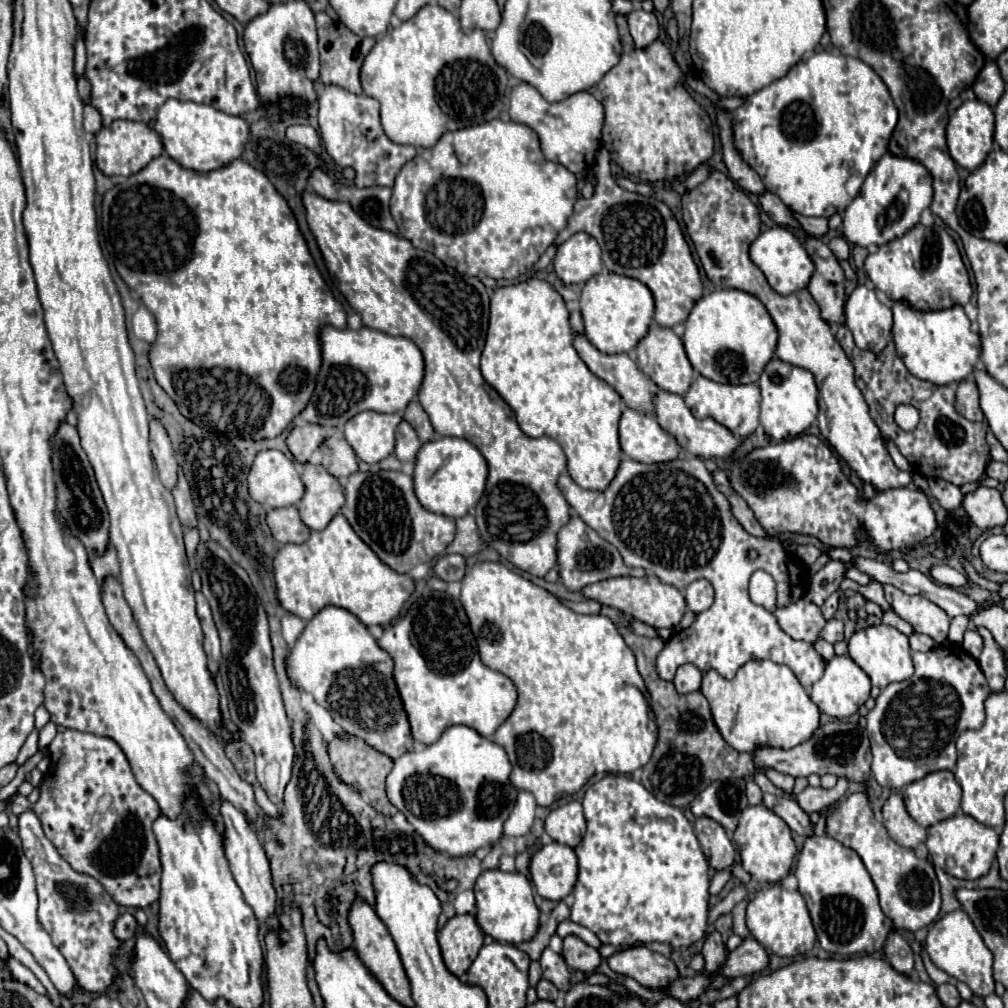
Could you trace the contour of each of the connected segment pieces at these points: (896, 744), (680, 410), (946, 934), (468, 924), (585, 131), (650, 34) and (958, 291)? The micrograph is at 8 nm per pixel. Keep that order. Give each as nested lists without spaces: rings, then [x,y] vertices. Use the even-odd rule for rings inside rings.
[[[938,646],[930,652],[914,652],[912,660],[916,668],[912,678],[888,684],[876,698],[876,706],[868,712],[866,730],[870,732],[870,746],[874,756],[872,774],[880,786],[890,786],[892,790],[900,790],[902,786],[924,778],[928,772],[954,770],[958,758],[956,740],[960,732],[968,728],[980,728],[984,724],[984,700],[990,694],[978,662],[968,652],[964,652],[962,646],[958,646],[958,654],[954,646]]]
[[[658,390],[656,392],[656,398],[654,398],[654,404],[656,404],[656,420],[658,424],[678,440],[678,444],[694,454],[694,456],[700,456],[700,458],[716,458],[716,460],[726,460],[730,458],[738,446],[742,444],[742,438],[736,438],[728,428],[724,428],[722,424],[718,424],[716,420],[712,418],[704,418],[704,420],[698,420],[692,416],[690,408],[684,404],[682,396],[676,396],[676,394],[670,394],[670,392],[664,392],[664,390]]]
[[[954,910],[950,914],[946,914],[944,918],[936,920],[936,924],[928,930],[928,938],[926,938],[924,948],[930,956],[930,960],[940,970],[944,970],[952,978],[964,982],[974,994],[984,998],[984,996],[994,992],[992,952],[986,948],[986,944],[982,942],[980,934],[978,934],[978,930],[974,928],[974,924],[970,922],[970,918],[964,910]]]
[[[456,914],[438,934],[446,968],[458,978],[466,974],[484,944],[484,932],[472,914]]]
[[[520,82],[516,88],[512,88],[508,112],[514,122],[530,126],[540,136],[546,160],[558,162],[574,174],[584,172],[594,164],[594,154],[600,148],[604,108],[590,92],[576,92],[562,102],[546,102],[534,86]]]
[[[632,10],[628,14],[628,24],[630,24],[630,34],[634,38],[636,48],[646,48],[648,44],[652,44],[658,34],[660,34],[660,26],[658,20],[652,12],[644,12],[644,10]]]
[[[914,226],[904,236],[880,246],[874,254],[866,258],[864,266],[868,278],[878,290],[882,290],[894,302],[906,302],[914,310],[930,312],[956,304],[964,306],[972,298],[970,278],[958,252],[958,246],[942,226]],[[912,252],[916,252],[916,266]]]

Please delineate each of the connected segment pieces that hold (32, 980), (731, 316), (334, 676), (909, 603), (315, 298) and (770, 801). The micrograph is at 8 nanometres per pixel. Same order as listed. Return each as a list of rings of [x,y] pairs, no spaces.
[[[8,958],[8,968],[10,968],[10,972],[12,972],[12,976],[16,976],[20,982],[24,982],[24,984],[28,984],[30,988],[34,988],[36,992],[40,992],[40,994],[46,994],[46,988],[38,982],[38,978],[24,966],[24,964],[20,964],[18,960],[14,960],[14,958]]]
[[[728,288],[728,290],[714,290],[696,302],[690,316],[686,318],[686,332],[682,336],[682,342],[690,364],[704,378],[710,378],[720,384],[752,384],[758,382],[760,372],[774,356],[778,332],[776,332],[776,324],[772,324],[772,318],[768,316],[768,310],[758,298],[754,298],[748,292]]]
[[[326,606],[324,610],[320,610],[308,622],[296,644],[290,648],[286,664],[288,664],[288,676],[294,682],[294,686],[304,692],[310,692],[320,706],[324,706],[328,712],[334,714],[334,720],[348,734],[362,738],[366,744],[370,744],[372,748],[390,758],[398,758],[414,750],[414,738],[410,732],[408,716],[394,682],[394,660],[386,650],[378,646],[370,630],[352,612],[338,606]]]
[[[882,584],[886,600],[890,602],[892,610],[906,622],[914,626],[916,632],[930,636],[936,644],[946,642],[950,616],[924,596],[908,596],[890,584]]]
[[[166,152],[154,158],[144,170],[128,176],[124,182],[116,184],[112,190],[104,194],[102,200],[102,232],[106,238],[106,248],[114,258],[114,266],[122,280],[134,290],[144,306],[154,314],[158,322],[158,338],[150,350],[150,364],[154,368],[156,382],[166,390],[166,394],[176,402],[180,412],[192,420],[196,426],[224,434],[228,438],[248,438],[248,440],[264,440],[276,438],[282,434],[292,420],[306,408],[312,388],[316,386],[316,376],[320,372],[322,348],[320,348],[320,328],[334,326],[346,328],[346,312],[344,306],[334,298],[332,290],[324,282],[320,270],[314,264],[314,258],[308,250],[308,244],[298,228],[298,222],[284,200],[284,196],[272,186],[272,182],[256,172],[248,162],[234,160],[232,164],[212,170],[208,174],[192,172],[172,160]]]
[[[764,794],[764,806],[770,808],[774,814],[778,814],[794,832],[798,832],[802,836],[812,834],[816,828],[816,824],[810,822],[810,814],[804,812],[796,800]]]

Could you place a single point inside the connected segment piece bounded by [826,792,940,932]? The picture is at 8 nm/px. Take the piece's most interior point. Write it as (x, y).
(909, 893)

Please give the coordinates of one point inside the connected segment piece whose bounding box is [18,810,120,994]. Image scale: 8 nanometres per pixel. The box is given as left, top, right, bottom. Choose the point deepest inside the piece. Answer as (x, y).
(79, 915)

